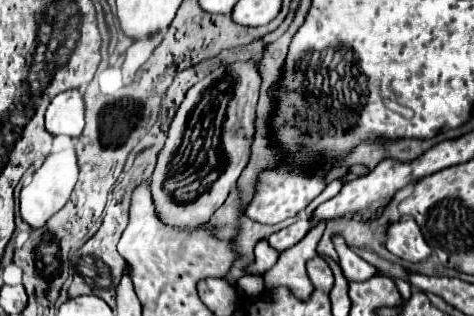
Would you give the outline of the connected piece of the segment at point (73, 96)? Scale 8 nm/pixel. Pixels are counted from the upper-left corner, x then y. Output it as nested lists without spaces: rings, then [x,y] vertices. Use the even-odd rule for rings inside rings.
[[[65,90],[57,94],[45,114],[45,128],[51,134],[79,136],[85,126],[85,102],[81,90]]]

